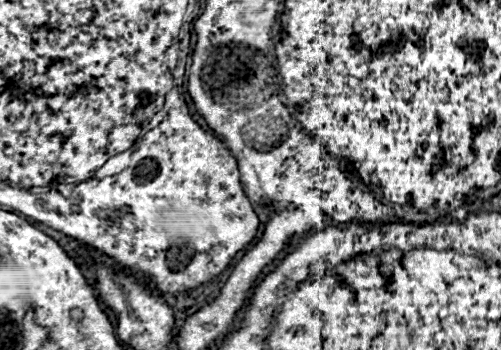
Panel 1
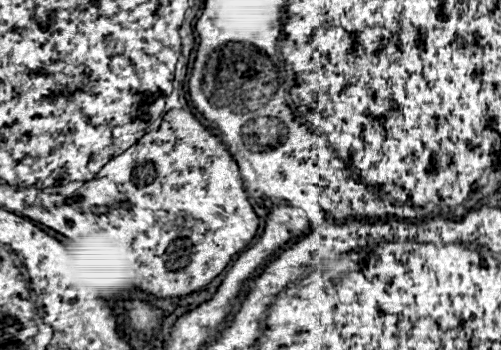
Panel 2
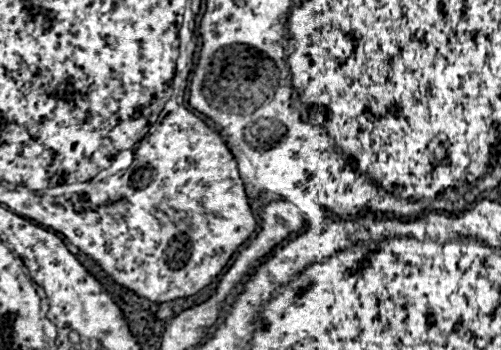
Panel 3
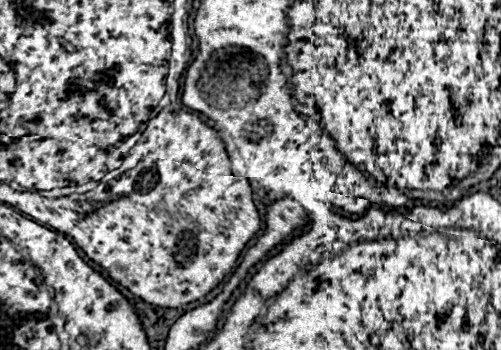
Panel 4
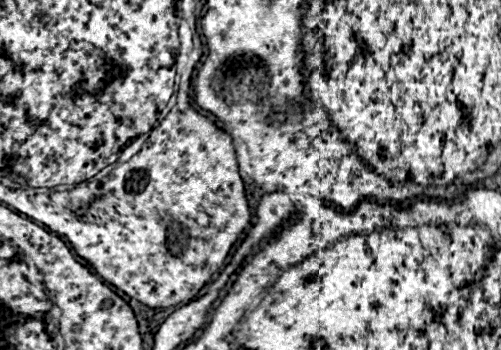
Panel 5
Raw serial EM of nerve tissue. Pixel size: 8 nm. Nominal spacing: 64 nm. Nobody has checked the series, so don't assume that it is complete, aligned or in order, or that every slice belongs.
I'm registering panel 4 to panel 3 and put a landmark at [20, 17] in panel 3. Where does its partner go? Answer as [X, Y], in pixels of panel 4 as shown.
[12, 15]

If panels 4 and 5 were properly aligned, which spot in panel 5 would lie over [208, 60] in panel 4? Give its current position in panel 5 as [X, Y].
[216, 62]

